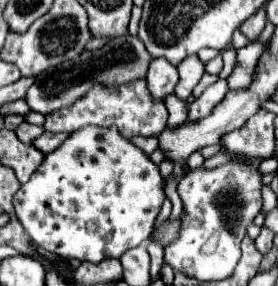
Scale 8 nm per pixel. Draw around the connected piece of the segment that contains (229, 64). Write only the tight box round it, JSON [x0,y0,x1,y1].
[219,49,235,79]

